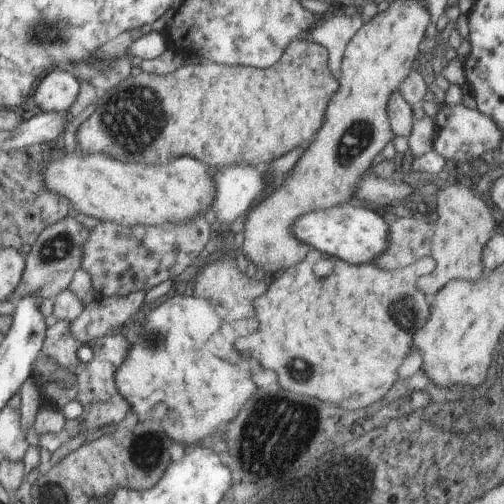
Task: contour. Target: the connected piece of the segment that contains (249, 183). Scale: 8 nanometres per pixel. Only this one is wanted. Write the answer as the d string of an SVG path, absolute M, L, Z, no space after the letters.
M251 165L216 170L213 174L216 196L211 206L211 217L220 220L221 224L229 225L242 216L255 198L264 196L269 190L263 180L264 173Z

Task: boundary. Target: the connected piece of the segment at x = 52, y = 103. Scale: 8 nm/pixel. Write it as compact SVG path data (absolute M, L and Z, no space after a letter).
M66 70L49 71L41 80L33 99L44 113L64 113L76 102L80 81Z

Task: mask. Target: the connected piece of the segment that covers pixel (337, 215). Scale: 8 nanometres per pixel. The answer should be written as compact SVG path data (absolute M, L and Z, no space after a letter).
M351 203L303 214L295 220L293 231L302 242L309 244L312 248L333 257L338 256L350 264L372 262L391 245L389 225L381 212L361 205L354 206Z

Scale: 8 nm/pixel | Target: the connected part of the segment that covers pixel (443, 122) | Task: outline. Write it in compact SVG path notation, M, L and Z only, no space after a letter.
M444 103L434 121L436 135L433 142L433 152L440 155L443 160L456 163L476 160L485 152L496 149L503 139L503 134L496 126L495 121L483 115L478 109L471 110L465 108L463 104L451 106Z

